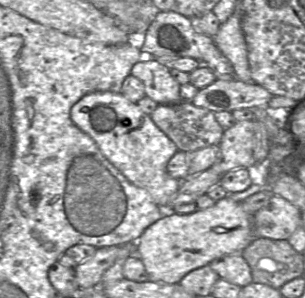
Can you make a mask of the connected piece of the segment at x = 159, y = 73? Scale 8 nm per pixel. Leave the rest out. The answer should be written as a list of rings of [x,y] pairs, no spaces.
[[[155,60],[139,61],[131,74],[142,81],[145,95],[158,104],[181,102],[180,84],[171,76],[169,68]]]

